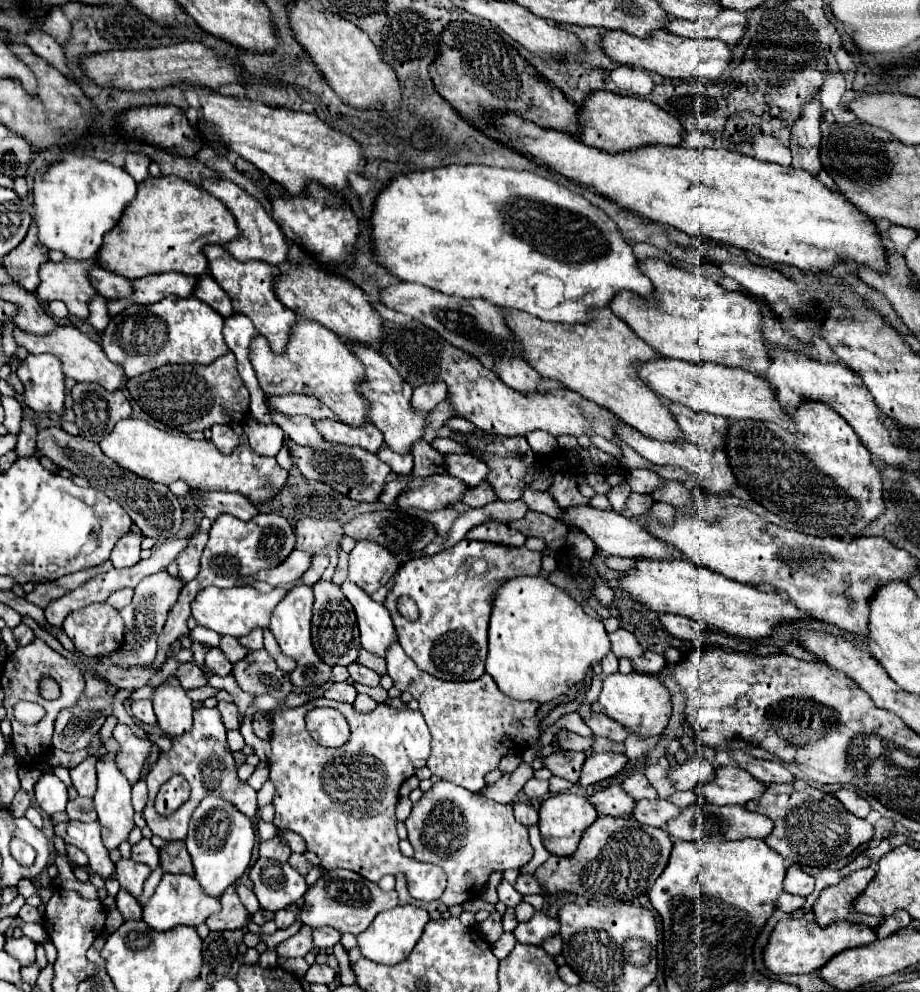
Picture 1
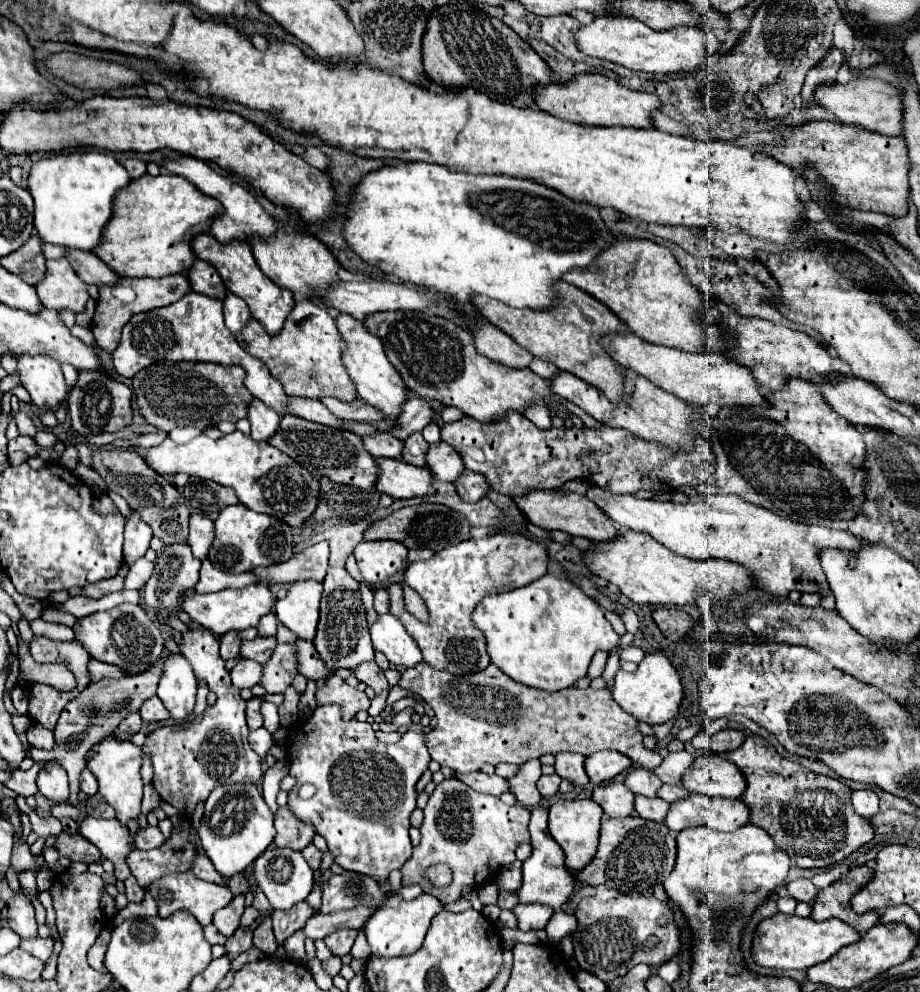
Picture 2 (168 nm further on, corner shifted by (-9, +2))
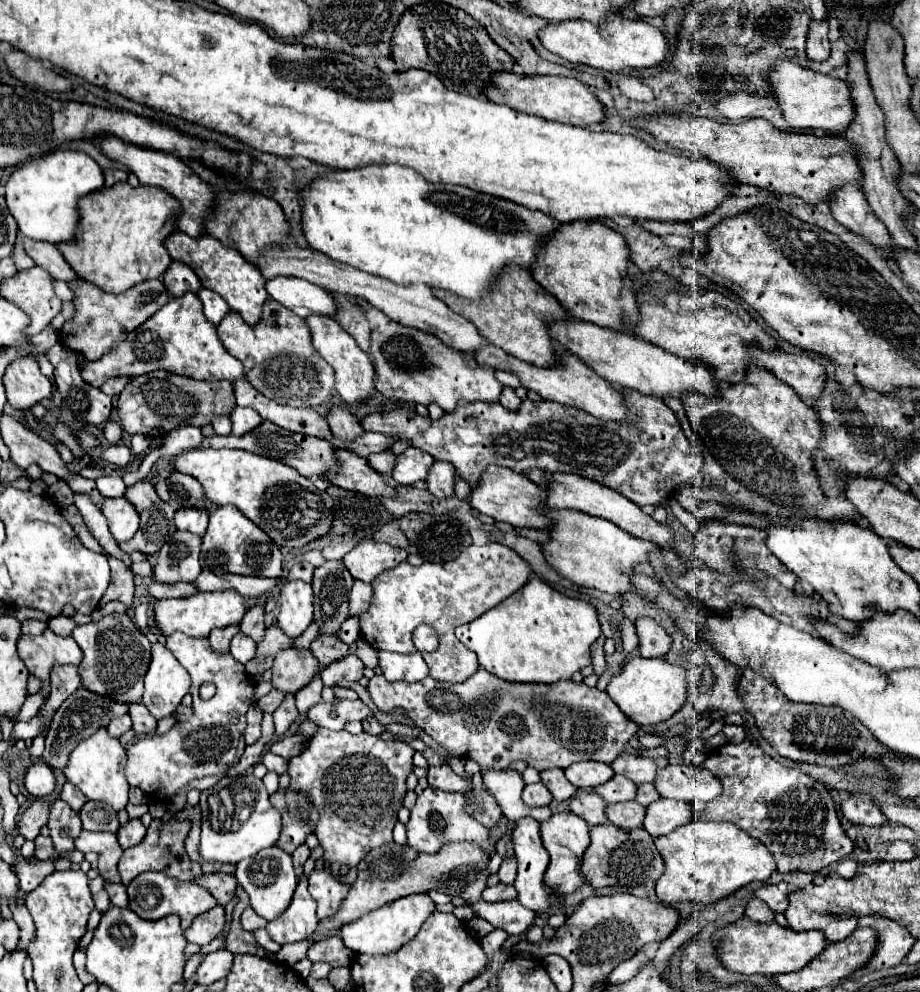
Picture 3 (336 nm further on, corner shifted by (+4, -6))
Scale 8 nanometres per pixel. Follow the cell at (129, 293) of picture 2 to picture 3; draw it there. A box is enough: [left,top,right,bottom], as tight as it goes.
[60,278,170,360]

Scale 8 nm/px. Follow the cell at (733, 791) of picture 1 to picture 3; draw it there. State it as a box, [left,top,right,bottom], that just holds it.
[654,764,722,802]

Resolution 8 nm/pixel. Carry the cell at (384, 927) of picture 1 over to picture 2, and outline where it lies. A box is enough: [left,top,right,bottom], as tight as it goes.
[363,894,445,956]

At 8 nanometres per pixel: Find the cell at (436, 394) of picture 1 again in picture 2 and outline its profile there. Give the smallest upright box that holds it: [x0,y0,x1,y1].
[391,398,433,440]

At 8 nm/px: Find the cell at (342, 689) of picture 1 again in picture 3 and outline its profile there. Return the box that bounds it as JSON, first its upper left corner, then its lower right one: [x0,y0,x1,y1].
[306,698,372,730]

